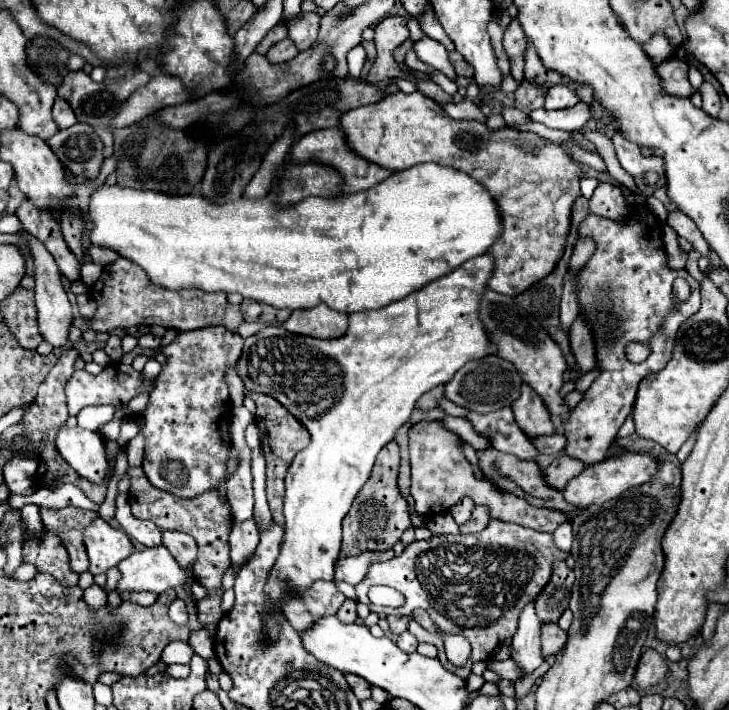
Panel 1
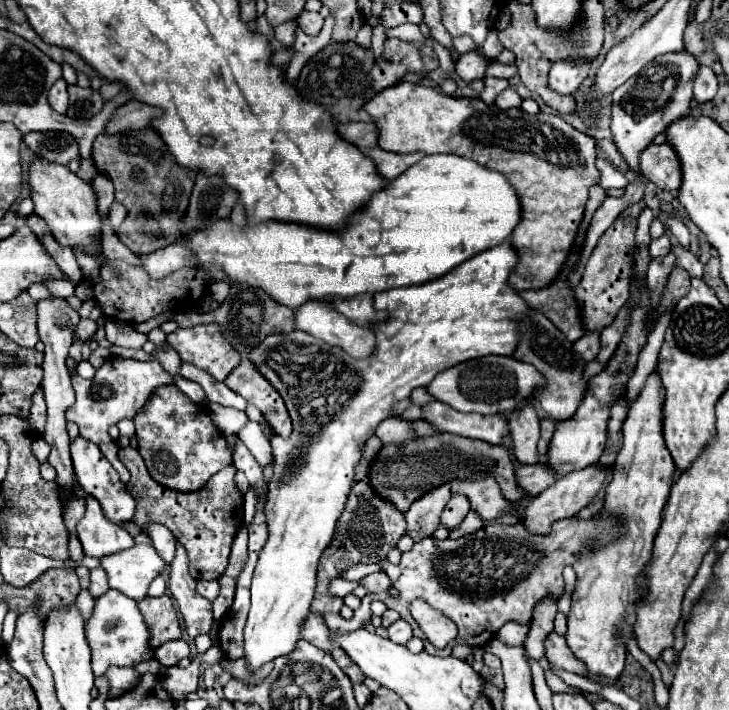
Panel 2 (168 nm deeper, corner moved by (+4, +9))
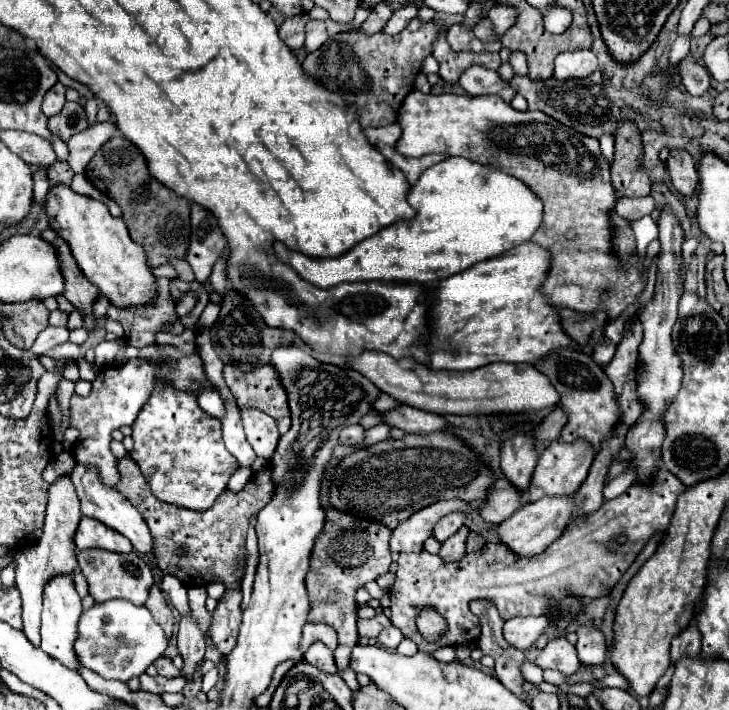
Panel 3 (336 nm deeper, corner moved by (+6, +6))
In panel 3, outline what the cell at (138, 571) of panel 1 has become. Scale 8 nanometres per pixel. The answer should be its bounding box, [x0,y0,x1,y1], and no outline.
[75,548,153,606]

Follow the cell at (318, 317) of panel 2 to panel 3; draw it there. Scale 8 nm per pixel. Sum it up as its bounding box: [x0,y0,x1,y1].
[349,352,559,414]

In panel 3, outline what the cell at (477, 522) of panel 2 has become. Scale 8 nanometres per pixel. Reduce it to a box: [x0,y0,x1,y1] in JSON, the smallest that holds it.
[439,532,465,562]

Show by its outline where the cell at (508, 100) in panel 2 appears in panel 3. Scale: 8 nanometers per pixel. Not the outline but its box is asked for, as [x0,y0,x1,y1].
[459,66,515,102]

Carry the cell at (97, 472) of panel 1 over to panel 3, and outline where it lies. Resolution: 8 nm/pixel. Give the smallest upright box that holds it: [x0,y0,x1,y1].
[71,464,153,554]

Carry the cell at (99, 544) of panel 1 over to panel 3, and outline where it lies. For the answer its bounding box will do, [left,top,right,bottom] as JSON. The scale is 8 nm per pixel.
[75,516,131,552]

